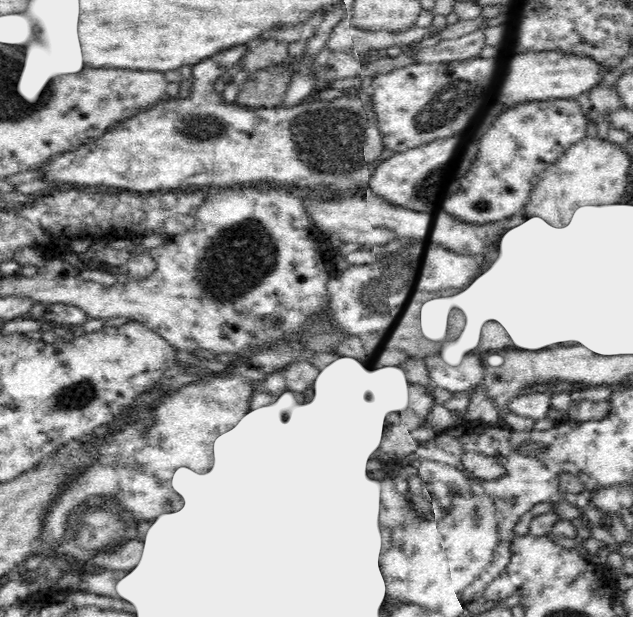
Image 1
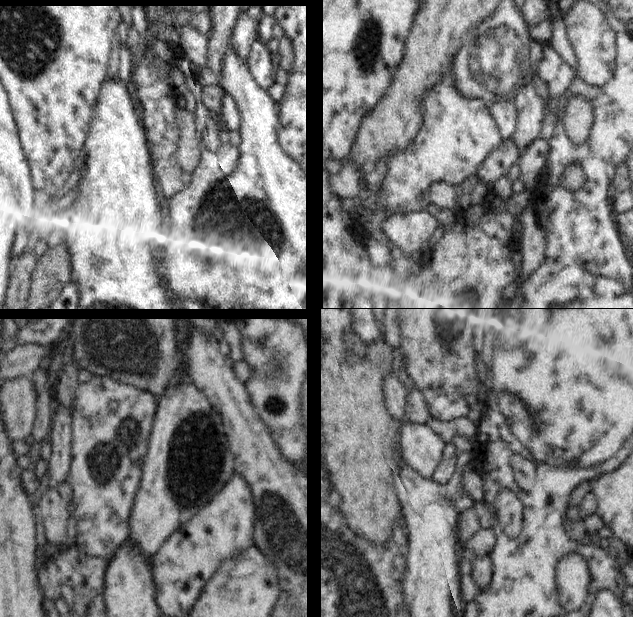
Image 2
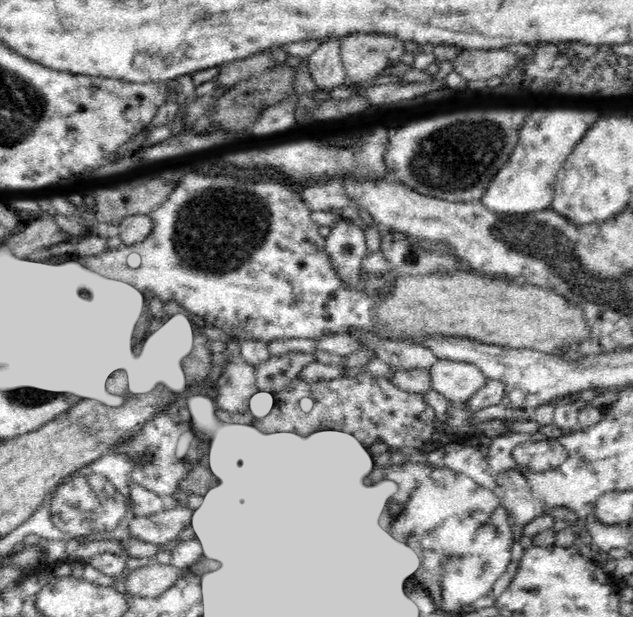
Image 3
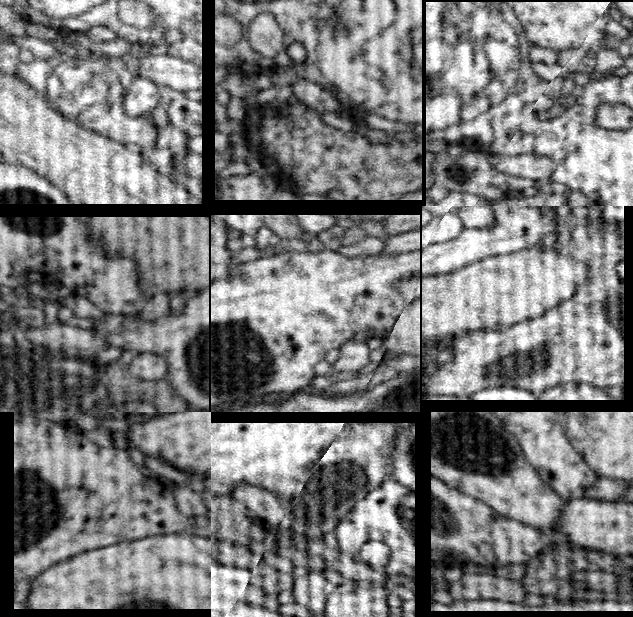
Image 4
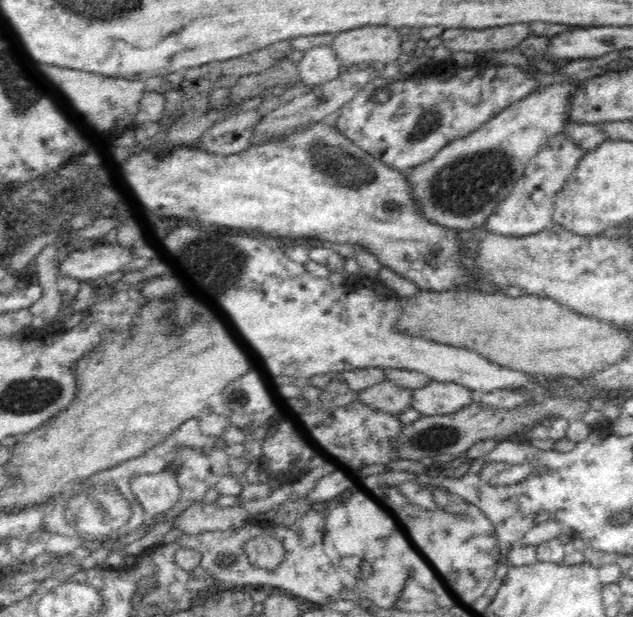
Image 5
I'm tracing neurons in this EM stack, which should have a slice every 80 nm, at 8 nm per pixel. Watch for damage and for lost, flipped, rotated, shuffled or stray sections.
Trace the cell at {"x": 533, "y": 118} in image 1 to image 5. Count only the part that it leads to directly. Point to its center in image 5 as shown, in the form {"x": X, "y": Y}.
{"x": 529, "y": 210}

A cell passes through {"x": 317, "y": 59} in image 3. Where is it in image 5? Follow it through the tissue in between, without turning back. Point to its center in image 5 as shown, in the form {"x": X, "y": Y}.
{"x": 319, "y": 65}

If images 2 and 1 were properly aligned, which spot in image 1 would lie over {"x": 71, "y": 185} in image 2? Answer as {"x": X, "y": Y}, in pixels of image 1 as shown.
{"x": 165, "y": 110}

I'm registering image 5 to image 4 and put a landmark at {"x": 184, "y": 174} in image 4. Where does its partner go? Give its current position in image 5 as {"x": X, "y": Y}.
{"x": 202, "y": 417}

